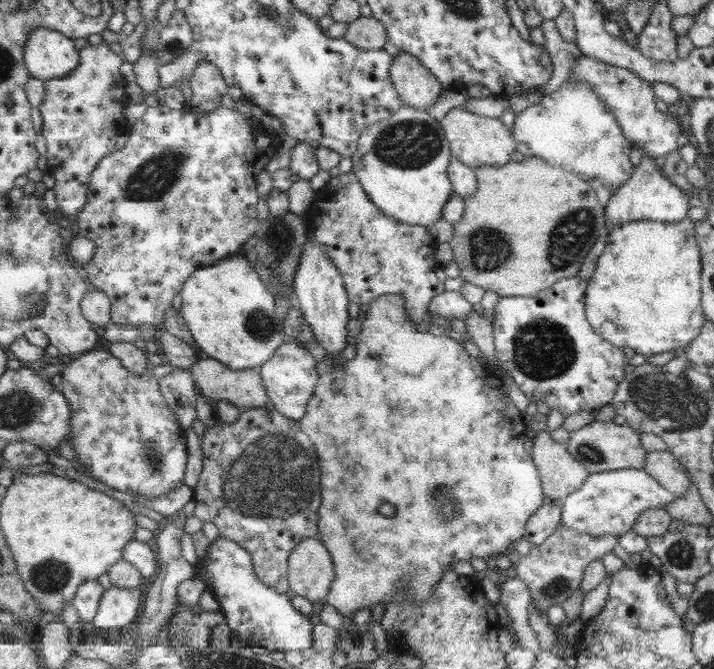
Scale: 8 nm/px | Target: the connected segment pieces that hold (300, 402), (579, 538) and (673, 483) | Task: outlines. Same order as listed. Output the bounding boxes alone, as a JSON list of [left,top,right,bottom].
[[259,342,320,422],[512,525,617,615],[642,451,690,497]]

